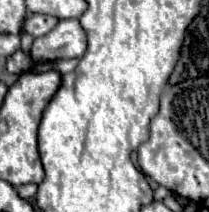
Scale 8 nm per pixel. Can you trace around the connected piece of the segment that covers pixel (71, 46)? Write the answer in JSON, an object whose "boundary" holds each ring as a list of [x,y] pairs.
{"boundary":[[[76,19],[58,21],[44,37],[34,39],[32,61],[48,63],[56,59],[80,59],[86,51],[86,33]]]}

